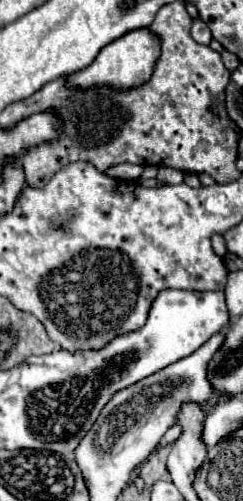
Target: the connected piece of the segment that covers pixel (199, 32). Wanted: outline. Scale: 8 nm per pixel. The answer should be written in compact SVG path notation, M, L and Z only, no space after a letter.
M201 18L193 20L191 36L193 36L193 40L195 40L195 42L199 42L199 44L209 44L209 42L211 42L211 32L209 32L207 24L205 24Z

